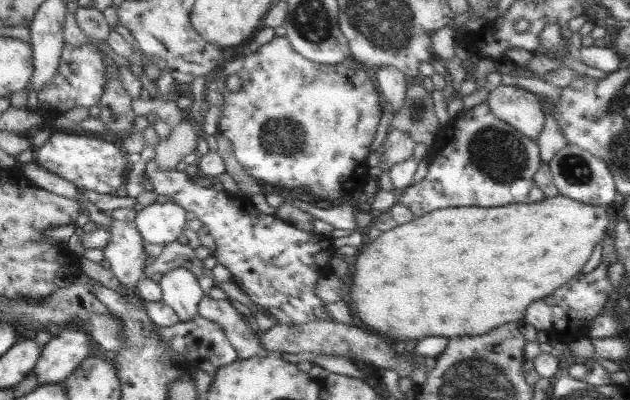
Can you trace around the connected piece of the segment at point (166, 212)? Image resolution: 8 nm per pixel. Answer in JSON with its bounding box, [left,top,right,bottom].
[134,199,187,246]

